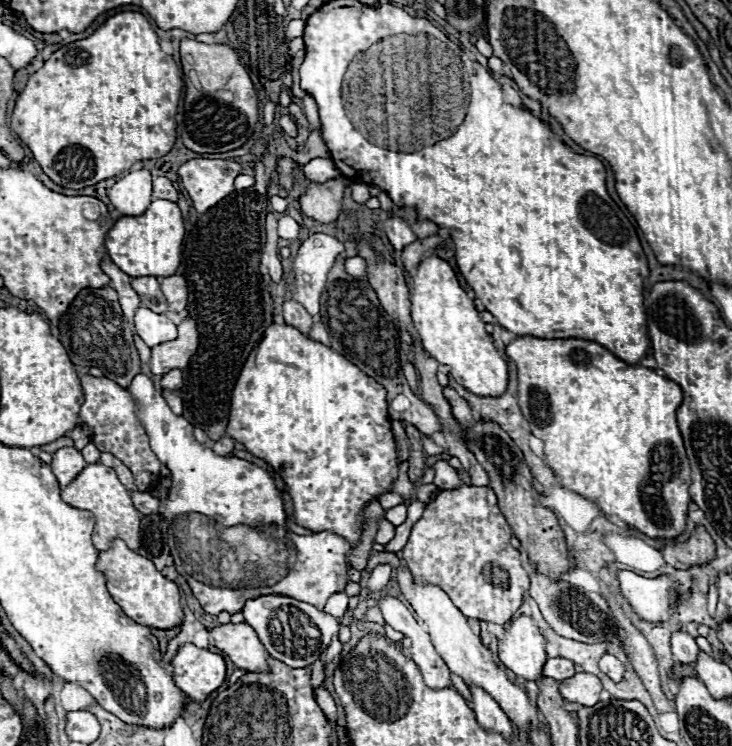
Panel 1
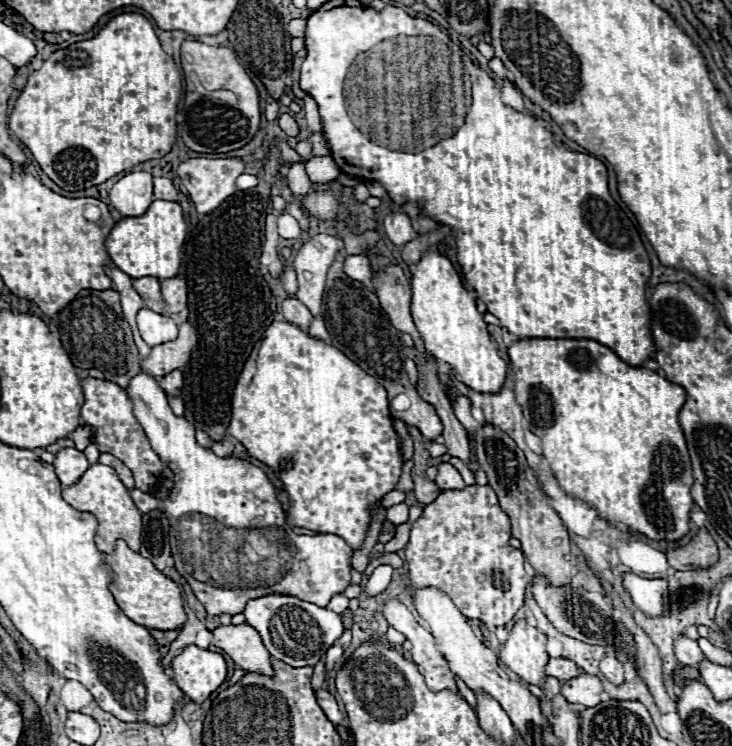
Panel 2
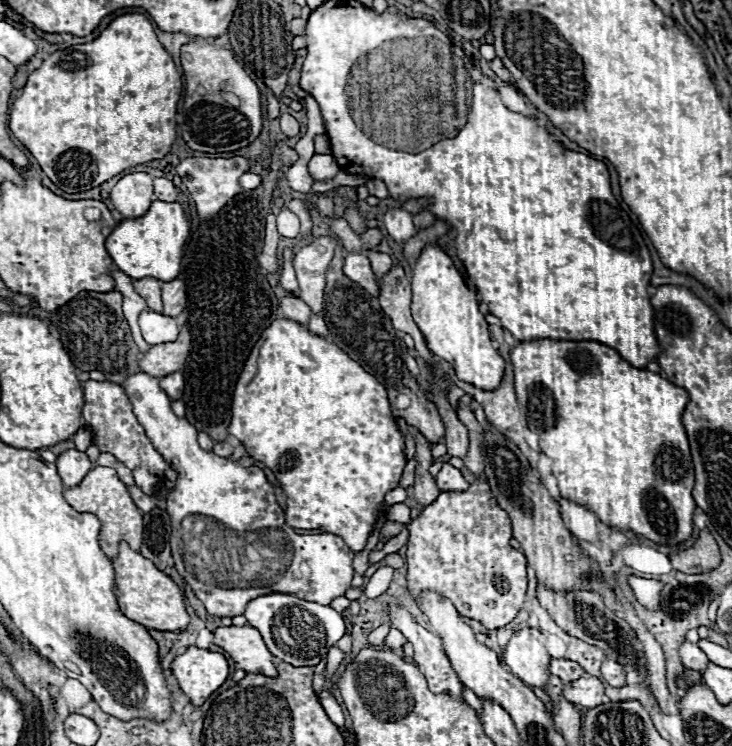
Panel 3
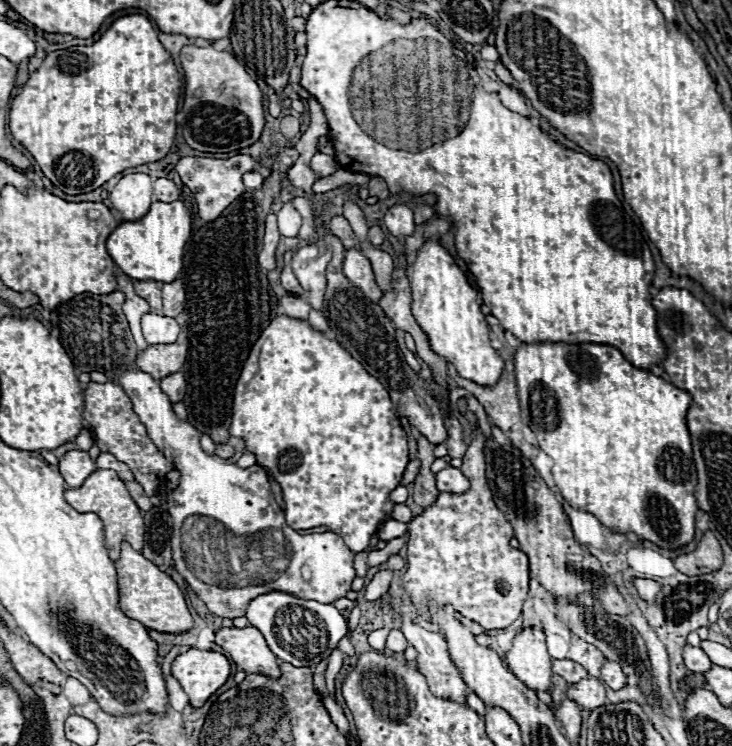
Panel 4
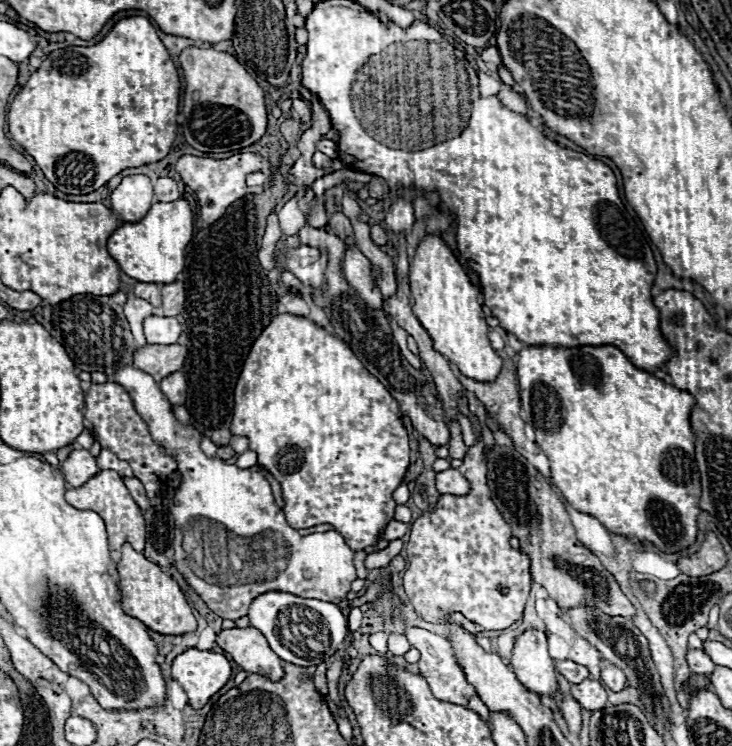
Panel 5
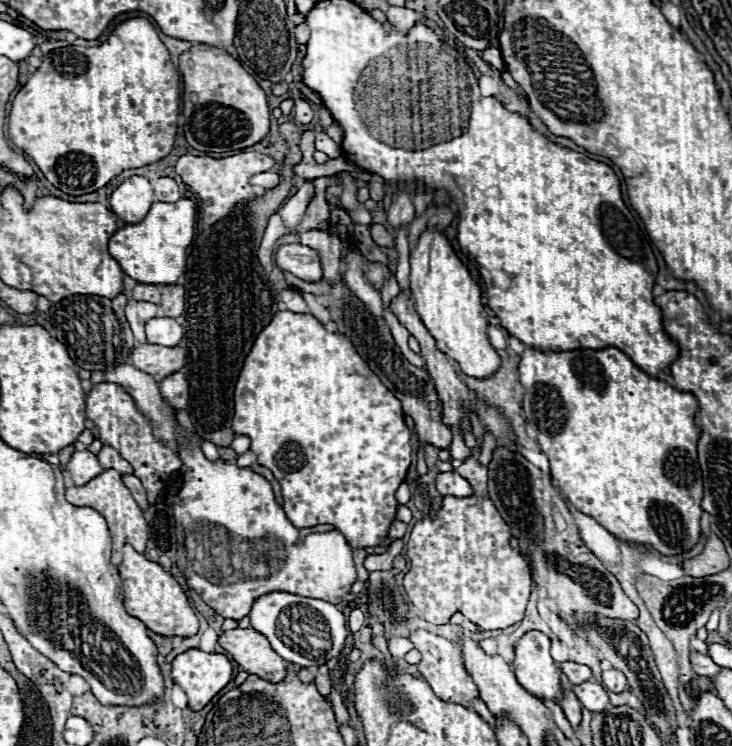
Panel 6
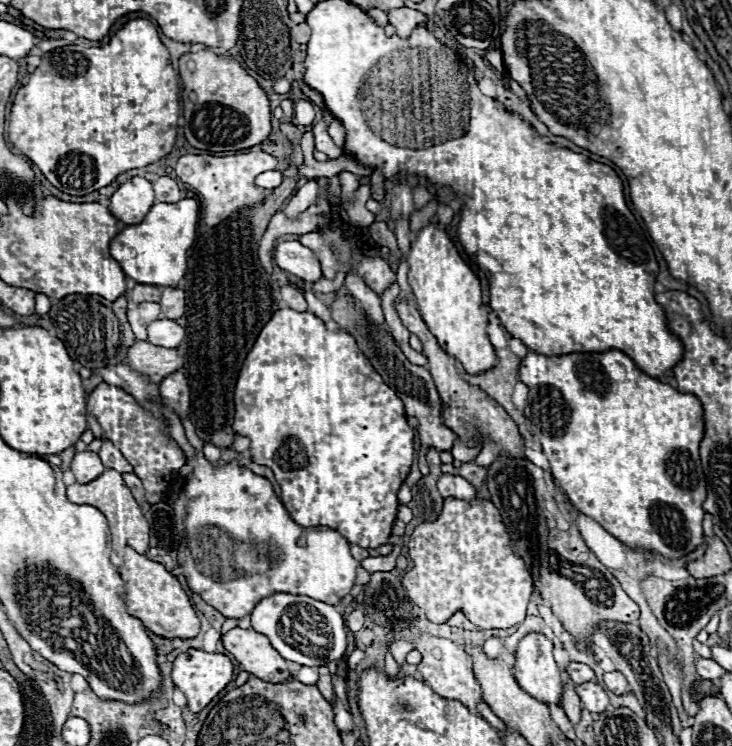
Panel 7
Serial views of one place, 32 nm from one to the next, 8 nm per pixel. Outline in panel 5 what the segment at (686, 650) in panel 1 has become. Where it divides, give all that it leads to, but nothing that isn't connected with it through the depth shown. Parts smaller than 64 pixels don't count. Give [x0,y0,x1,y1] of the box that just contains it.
[688,650,716,676]

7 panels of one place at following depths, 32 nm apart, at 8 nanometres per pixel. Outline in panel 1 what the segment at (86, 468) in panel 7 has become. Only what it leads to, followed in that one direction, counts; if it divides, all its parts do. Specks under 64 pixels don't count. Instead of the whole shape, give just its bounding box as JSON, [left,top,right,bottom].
[52,448,86,488]

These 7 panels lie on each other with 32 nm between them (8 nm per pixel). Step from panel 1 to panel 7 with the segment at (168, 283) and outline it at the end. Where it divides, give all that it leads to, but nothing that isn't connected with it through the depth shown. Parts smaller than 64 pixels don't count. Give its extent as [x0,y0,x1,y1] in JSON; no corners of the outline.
[160,288,186,320]

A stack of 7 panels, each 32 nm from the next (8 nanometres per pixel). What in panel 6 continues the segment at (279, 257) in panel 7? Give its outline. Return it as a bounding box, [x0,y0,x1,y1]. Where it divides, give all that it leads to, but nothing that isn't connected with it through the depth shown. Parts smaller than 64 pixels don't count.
[276,244,323,282]

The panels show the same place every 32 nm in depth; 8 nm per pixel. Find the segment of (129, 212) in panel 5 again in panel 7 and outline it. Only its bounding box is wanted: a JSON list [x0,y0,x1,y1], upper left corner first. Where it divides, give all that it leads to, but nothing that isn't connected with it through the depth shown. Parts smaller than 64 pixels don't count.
[110,176,154,224]

